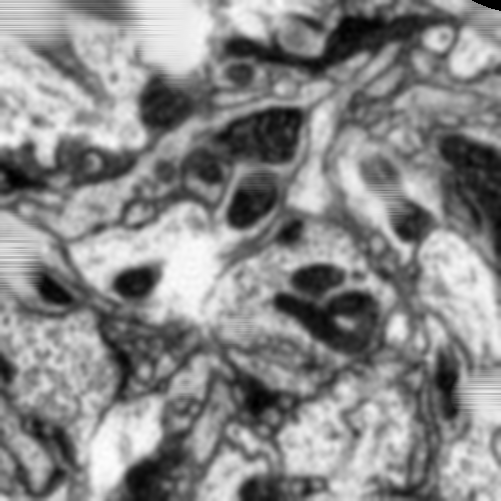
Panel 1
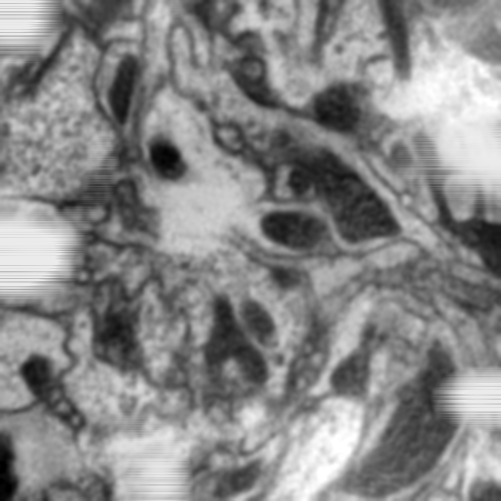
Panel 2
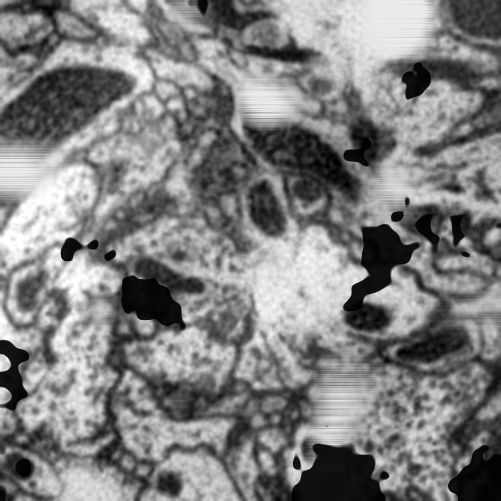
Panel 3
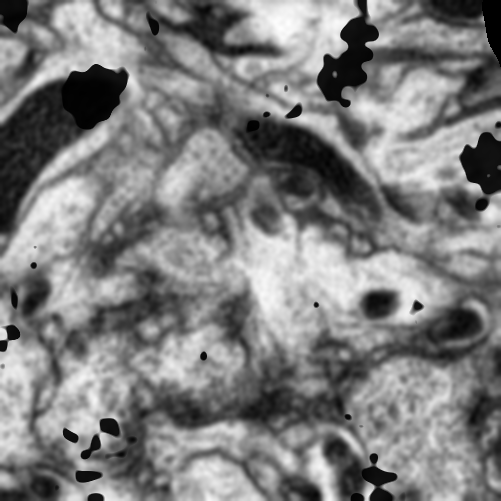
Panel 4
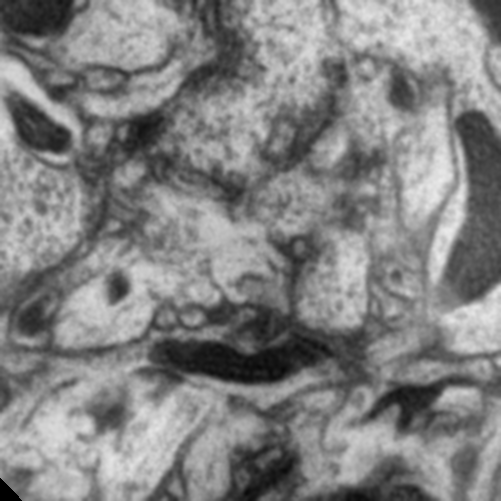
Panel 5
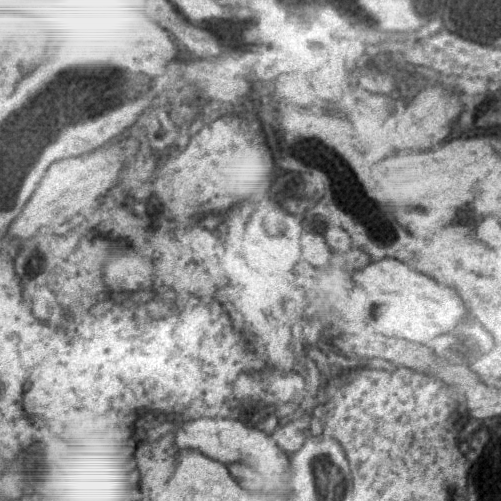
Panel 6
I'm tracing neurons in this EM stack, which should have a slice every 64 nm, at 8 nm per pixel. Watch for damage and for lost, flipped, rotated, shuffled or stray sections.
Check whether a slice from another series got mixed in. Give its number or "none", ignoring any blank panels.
none

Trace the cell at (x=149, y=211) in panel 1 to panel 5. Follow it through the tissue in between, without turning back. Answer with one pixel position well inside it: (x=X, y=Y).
(x=166, y=317)

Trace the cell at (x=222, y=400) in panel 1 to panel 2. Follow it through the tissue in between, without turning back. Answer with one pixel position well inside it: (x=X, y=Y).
(x=51, y=297)

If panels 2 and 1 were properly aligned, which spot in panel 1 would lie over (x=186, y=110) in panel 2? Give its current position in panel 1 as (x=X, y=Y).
(x=96, y=241)

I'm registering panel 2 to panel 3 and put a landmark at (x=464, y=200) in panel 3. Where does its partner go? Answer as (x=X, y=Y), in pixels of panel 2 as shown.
(x=261, y=31)

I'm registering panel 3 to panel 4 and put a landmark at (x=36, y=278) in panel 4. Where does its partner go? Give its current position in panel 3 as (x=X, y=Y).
(x=34, y=259)

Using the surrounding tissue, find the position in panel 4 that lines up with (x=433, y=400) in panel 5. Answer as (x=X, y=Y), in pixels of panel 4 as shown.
(x=193, y=21)

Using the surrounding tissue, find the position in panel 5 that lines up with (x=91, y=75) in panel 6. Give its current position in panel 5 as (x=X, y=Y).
(x=486, y=275)

